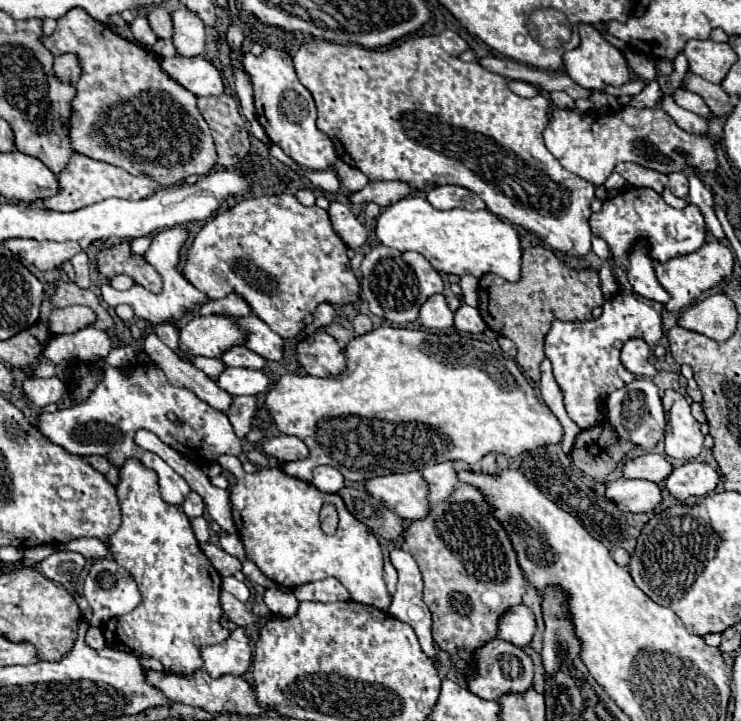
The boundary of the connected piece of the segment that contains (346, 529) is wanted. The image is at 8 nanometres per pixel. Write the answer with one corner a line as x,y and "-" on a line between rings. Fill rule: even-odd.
269,467
241,477
231,487
231,505
245,557
277,585
295,589
311,581
335,577
347,587
353,601
387,611
391,597
383,581
381,545
377,537
347,511
339,495
323,493
307,481
285,475
279,467
-
325,503
333,503
339,511
339,527
333,535
325,535
319,527
319,509

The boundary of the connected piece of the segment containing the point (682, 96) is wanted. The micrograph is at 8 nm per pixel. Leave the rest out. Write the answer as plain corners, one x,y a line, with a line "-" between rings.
679,89
679,91
675,91
673,99
675,99
675,103
677,103
679,107
683,107
683,109
687,109
687,111
695,111
697,115
701,115
701,117
705,119
710,113
710,108
707,103
705,103
703,97
697,95
697,93
691,93
691,91
685,91
685,89

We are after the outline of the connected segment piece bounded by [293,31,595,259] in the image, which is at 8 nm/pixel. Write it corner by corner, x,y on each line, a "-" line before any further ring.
443,31
441,35
409,35
403,39
403,43
389,47
389,49
365,49
359,45
337,45
331,41
323,41
323,39
315,39
311,43
305,43
299,47
299,51
295,53
293,61
295,61
295,71
299,81
311,91
319,117
317,117
317,125
323,133
327,133
327,137
331,141
335,141
335,149
341,155
347,157
339,157
343,163
361,169
371,181
405,181
409,183
413,189
417,191
425,191
433,185
459,185
465,187
469,191
473,191
475,195
479,195
485,205
487,211
491,211
493,215
511,221
513,225
521,225
525,231
533,233
539,241
543,241
545,245
549,245
553,251
565,253
569,257
575,259
583,259
587,257
587,253
591,251
591,227
589,227
589,217
591,217
591,201
595,199
593,195
593,185
589,181
583,181
581,177
569,173
567,169
561,167
561,163
551,155
551,151
545,147
543,143
543,129
547,127
547,113
549,113
549,101
543,95
535,95
531,99
523,99
519,95
515,95
509,87
507,87
507,79
487,71
485,67
481,67
477,61
473,63
465,63
459,59
459,55
463,51
469,49
469,43
465,39
461,39
457,33
453,31

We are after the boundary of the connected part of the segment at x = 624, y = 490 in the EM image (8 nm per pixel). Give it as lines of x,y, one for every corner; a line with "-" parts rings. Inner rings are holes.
643,479
609,481
605,485
605,497
627,513
649,513
661,503
659,487

